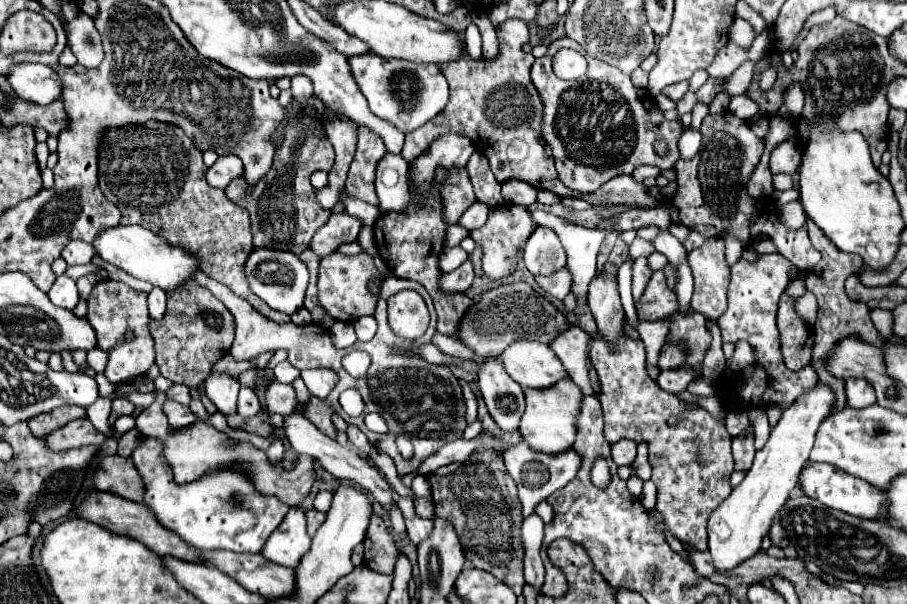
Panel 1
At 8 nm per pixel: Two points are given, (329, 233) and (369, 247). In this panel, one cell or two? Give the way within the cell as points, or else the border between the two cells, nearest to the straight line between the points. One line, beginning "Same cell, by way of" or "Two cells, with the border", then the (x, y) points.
Two cells, with the border (357, 240), (358, 234), (360, 233), (360, 230), (363, 228), (363, 226)

